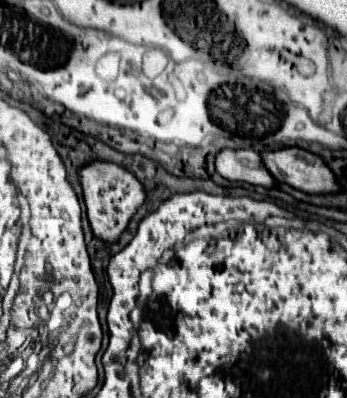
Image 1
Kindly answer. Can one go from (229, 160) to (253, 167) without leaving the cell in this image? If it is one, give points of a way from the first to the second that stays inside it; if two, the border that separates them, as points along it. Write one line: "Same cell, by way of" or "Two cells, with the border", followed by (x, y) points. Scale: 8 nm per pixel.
Same cell, by way of (242, 168)

